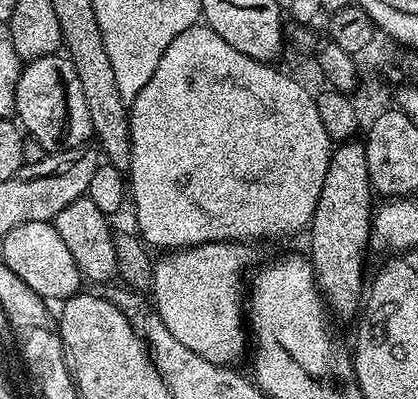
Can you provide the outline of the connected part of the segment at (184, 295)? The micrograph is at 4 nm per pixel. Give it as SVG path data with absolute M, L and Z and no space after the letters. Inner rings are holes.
M218 240L171 250L154 261L149 296L155 312L173 338L213 364L234 365L249 348L243 271L255 260L251 248L247 242Z

